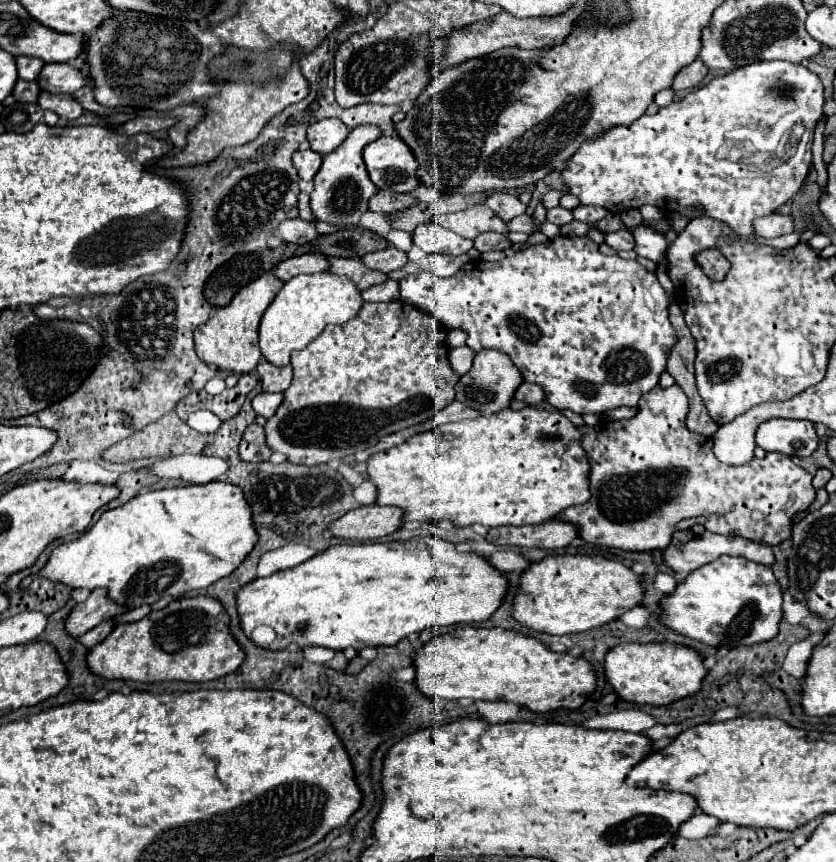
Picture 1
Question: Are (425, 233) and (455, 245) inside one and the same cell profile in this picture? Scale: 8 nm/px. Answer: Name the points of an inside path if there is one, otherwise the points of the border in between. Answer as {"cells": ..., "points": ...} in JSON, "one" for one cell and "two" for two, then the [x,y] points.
{"cells":"one","points":[[429,236],[434,229]]}

